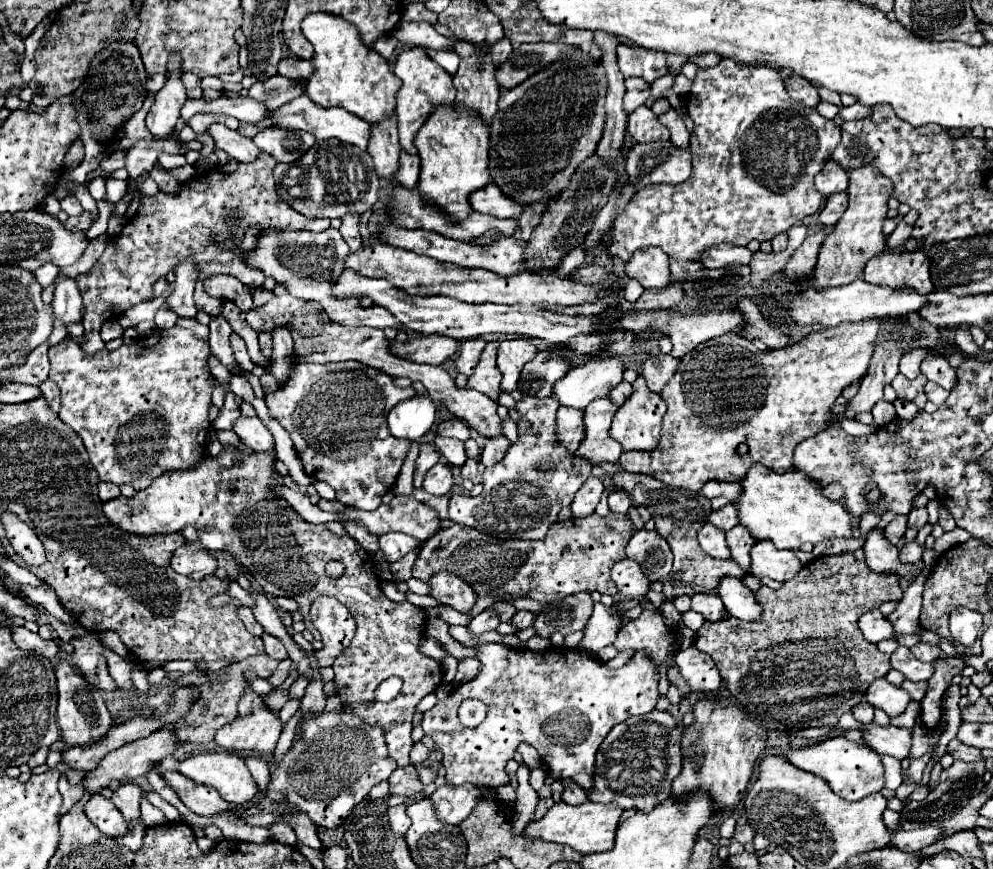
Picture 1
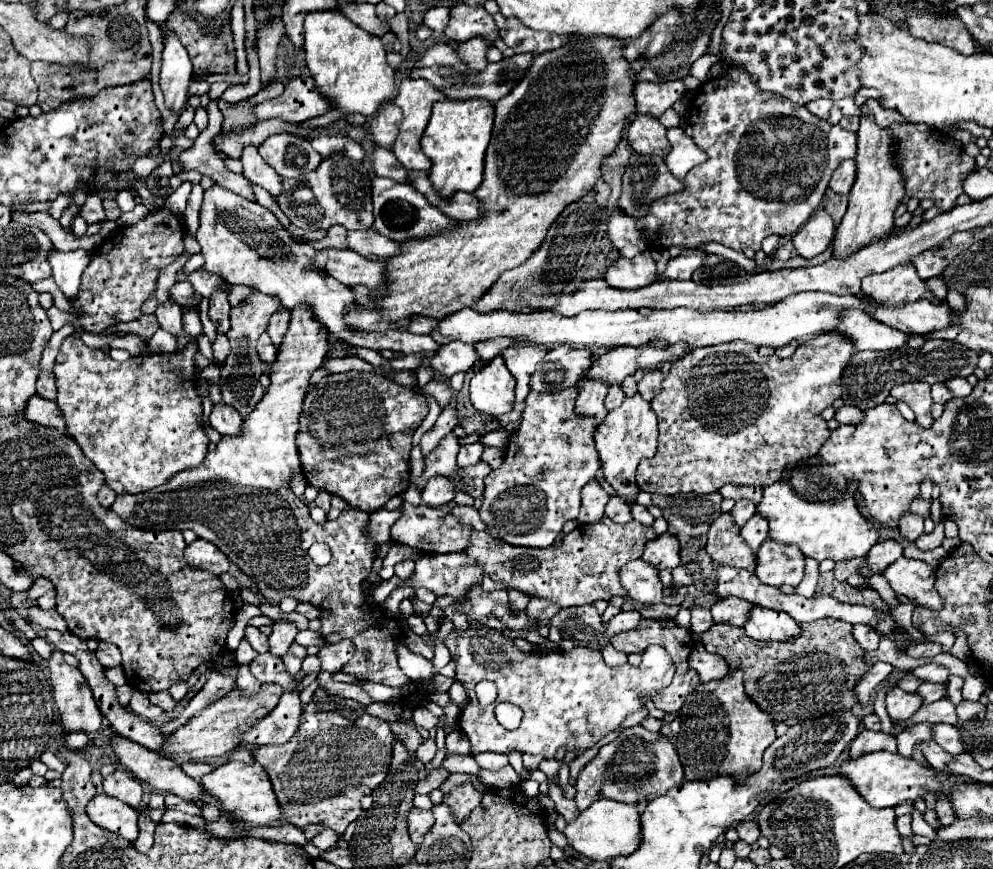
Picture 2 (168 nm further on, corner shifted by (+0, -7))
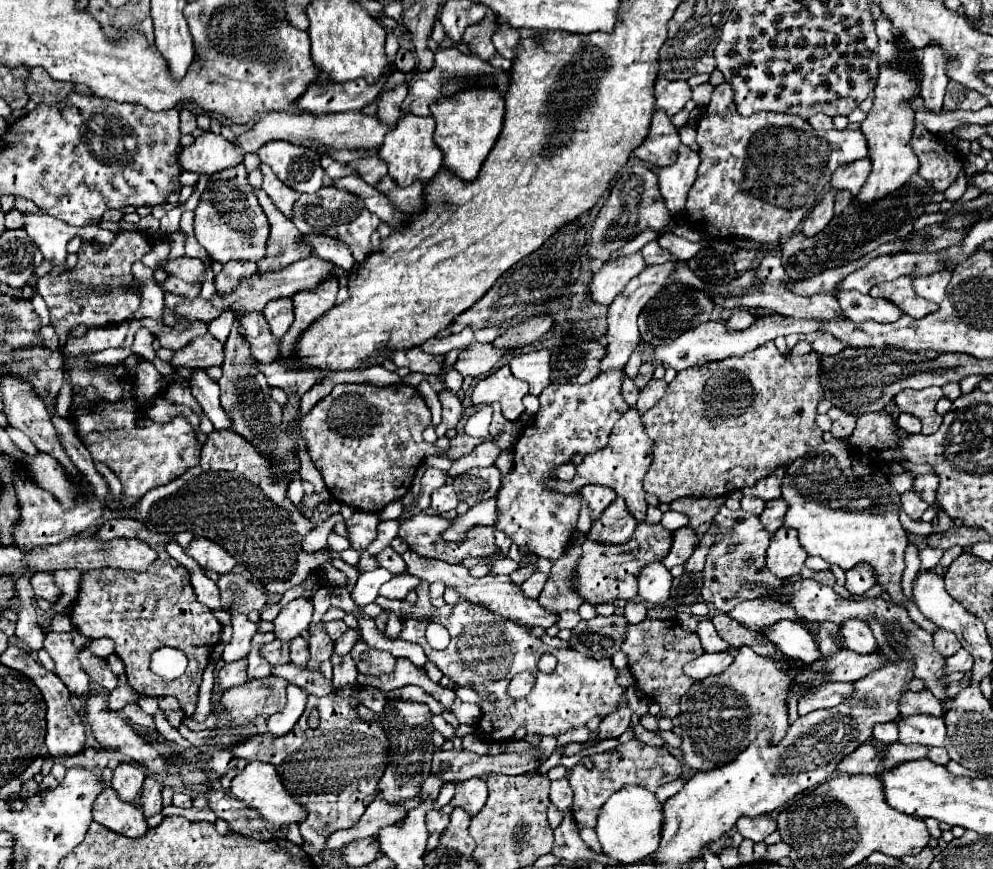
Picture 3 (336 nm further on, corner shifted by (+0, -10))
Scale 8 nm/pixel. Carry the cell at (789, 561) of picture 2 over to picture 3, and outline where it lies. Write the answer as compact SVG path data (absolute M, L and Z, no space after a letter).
M781 527L771 535L765 563L775 577L789 579L797 575L803 569L805 559L807 559L807 553L803 551L795 531Z

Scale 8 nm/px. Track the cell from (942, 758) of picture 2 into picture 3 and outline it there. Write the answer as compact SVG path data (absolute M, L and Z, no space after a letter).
M899 741L897 743L891 743L885 751L885 761L883 761L883 769L885 767L895 767L895 763L901 763L901 761L911 761L911 759L923 759L927 757L929 749L927 747L907 747L907 745L901 745Z

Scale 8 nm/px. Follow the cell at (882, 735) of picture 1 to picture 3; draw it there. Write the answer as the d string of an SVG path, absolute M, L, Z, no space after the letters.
M863 743L857 747L857 751L847 755L847 759L843 759L843 763L839 763L839 771L849 773L849 775L857 775L857 773L877 775L881 761L883 761L883 755L881 755L879 747L871 745L871 743Z

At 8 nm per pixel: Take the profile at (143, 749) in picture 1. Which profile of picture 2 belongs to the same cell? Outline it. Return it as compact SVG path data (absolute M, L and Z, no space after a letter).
M263 684L259 688L259 692L255 696L245 696L237 690L229 692L227 696L223 696L221 700L213 702L207 710L197 712L191 720L187 720L187 724L179 726L171 736L169 742L165 744L161 756L183 764L183 762L203 762L207 758L213 756L223 756L229 754L231 750L237 748L235 744L235 732L239 732L239 728L249 728L255 720L261 720L263 716L267 716L281 698L281 688L279 684Z

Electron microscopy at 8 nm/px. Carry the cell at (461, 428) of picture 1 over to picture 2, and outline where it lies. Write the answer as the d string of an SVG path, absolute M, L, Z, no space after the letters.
M447 436L441 440L441 444L431 452L431 456L425 456L425 470L419 478L413 480L413 486L417 486L421 492L425 488L425 482L433 476L451 476L457 468L456 458L459 452L459 444L455 436Z

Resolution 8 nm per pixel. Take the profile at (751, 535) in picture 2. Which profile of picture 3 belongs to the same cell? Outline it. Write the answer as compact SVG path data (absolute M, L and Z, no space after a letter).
M775 499L765 505L763 513L759 515L759 521L767 533L775 533L781 527L785 511L787 511L787 503L783 503L783 499Z

